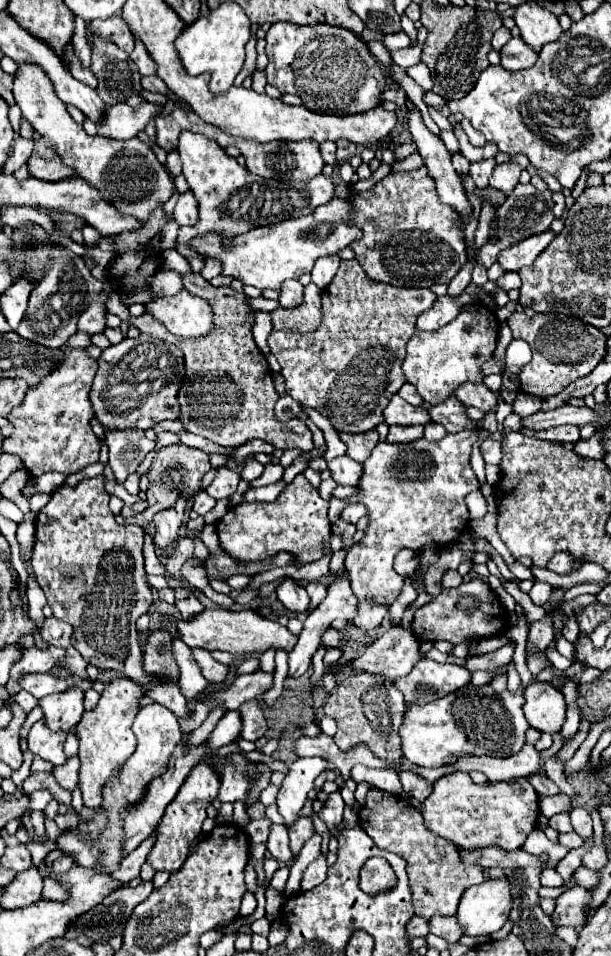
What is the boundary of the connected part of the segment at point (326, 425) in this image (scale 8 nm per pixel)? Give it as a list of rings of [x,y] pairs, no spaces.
[[[302,407],[302,409],[310,415],[310,419],[312,419],[312,421],[322,429],[322,433],[324,433],[324,439],[326,439],[324,459],[330,461],[330,459],[334,459],[334,457],[338,457],[338,455],[344,455],[344,453],[346,453],[346,445],[340,441],[338,433],[336,433],[336,429],[330,425],[330,421],[328,421],[326,417],[322,417],[316,409],[310,409],[310,407]]]

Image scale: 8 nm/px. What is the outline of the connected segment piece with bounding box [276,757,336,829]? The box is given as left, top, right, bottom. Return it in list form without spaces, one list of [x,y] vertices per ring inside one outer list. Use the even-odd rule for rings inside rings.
[[[300,757],[290,765],[290,771],[280,787],[276,805],[278,813],[284,817],[284,827],[292,829],[292,825],[298,821],[298,813],[304,807],[308,793],[314,789],[314,779],[324,771],[336,769],[333,763],[320,759],[320,757]]]

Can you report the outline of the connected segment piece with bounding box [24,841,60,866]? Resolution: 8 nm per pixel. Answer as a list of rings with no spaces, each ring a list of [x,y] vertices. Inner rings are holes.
[[[47,841],[44,845],[38,843],[27,843],[24,846],[30,851],[33,864],[38,864],[52,851],[60,849],[53,841]]]

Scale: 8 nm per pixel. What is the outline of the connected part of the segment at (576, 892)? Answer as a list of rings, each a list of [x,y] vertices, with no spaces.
[[[572,887],[566,889],[560,897],[556,899],[556,908],[551,915],[551,920],[555,927],[570,926],[574,929],[582,927],[588,919],[590,911],[590,901],[592,901],[592,891],[586,887]]]

